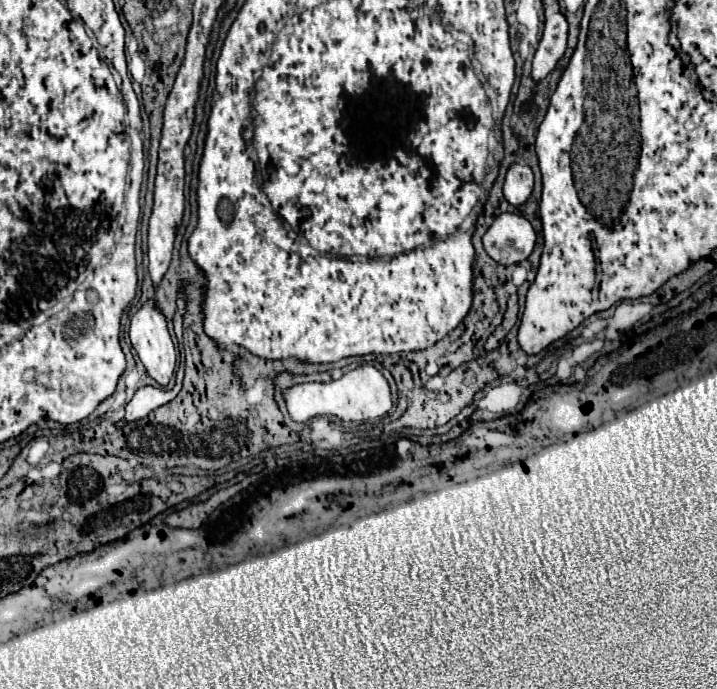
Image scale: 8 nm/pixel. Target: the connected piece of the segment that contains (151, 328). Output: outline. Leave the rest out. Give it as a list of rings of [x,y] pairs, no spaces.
[[[150,299],[130,319],[130,343],[136,349],[148,375],[160,385],[168,385],[176,369],[176,349],[168,333],[166,317]]]

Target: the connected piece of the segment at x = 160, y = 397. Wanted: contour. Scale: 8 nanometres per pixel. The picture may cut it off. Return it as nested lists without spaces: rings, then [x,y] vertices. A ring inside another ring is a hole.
[[[180,351],[181,363],[179,365],[175,384],[172,389],[159,389],[156,387],[142,387],[136,391],[136,395],[132,397],[132,401],[126,405],[124,413],[122,413],[122,421],[120,423],[128,423],[128,421],[136,421],[142,419],[144,415],[148,415],[148,411],[154,411],[160,405],[166,405],[168,401],[172,401],[182,388],[184,379],[184,352]]]

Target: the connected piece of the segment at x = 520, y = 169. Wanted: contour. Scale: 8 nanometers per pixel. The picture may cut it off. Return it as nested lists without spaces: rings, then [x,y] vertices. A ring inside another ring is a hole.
[[[512,163],[506,171],[504,179],[504,197],[512,205],[522,205],[534,187],[534,175],[532,169],[524,163]]]

